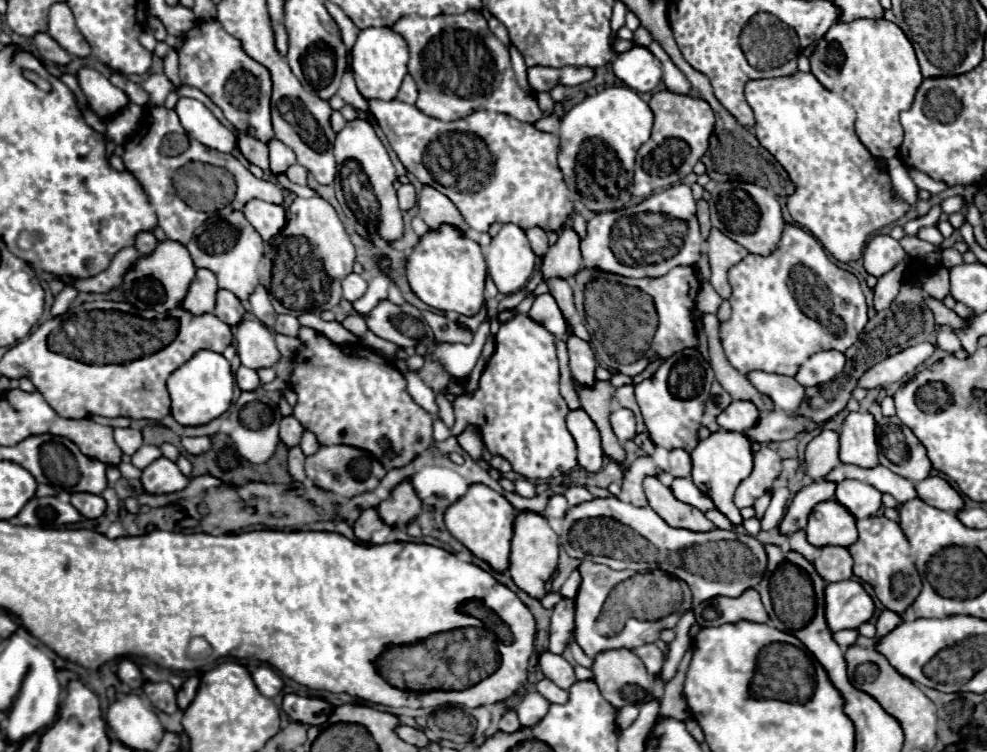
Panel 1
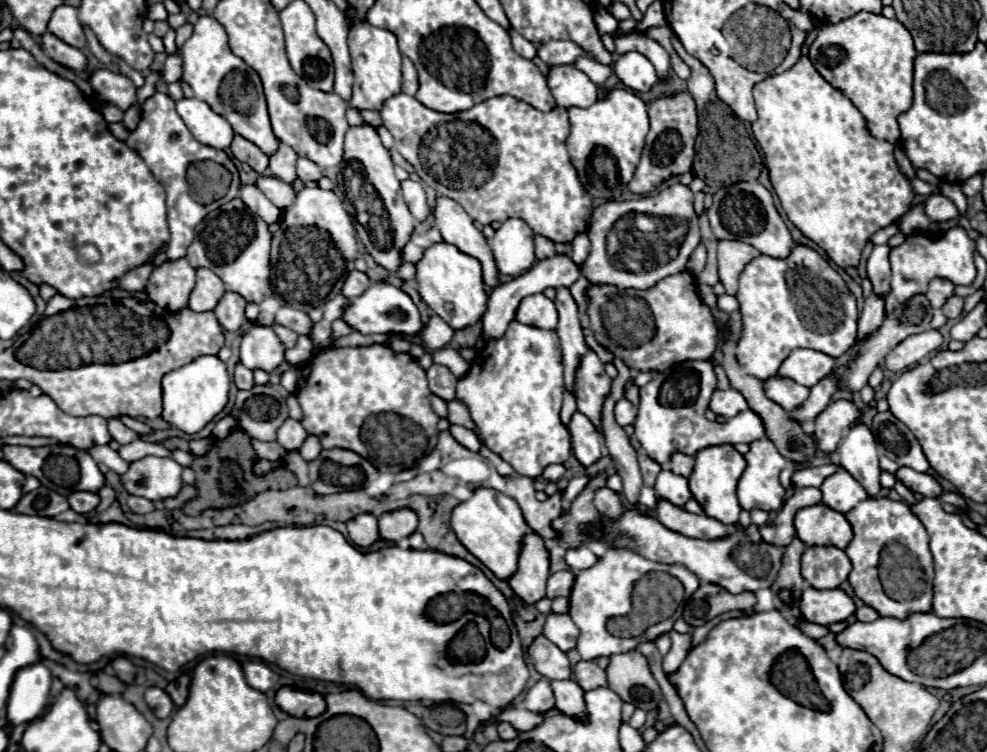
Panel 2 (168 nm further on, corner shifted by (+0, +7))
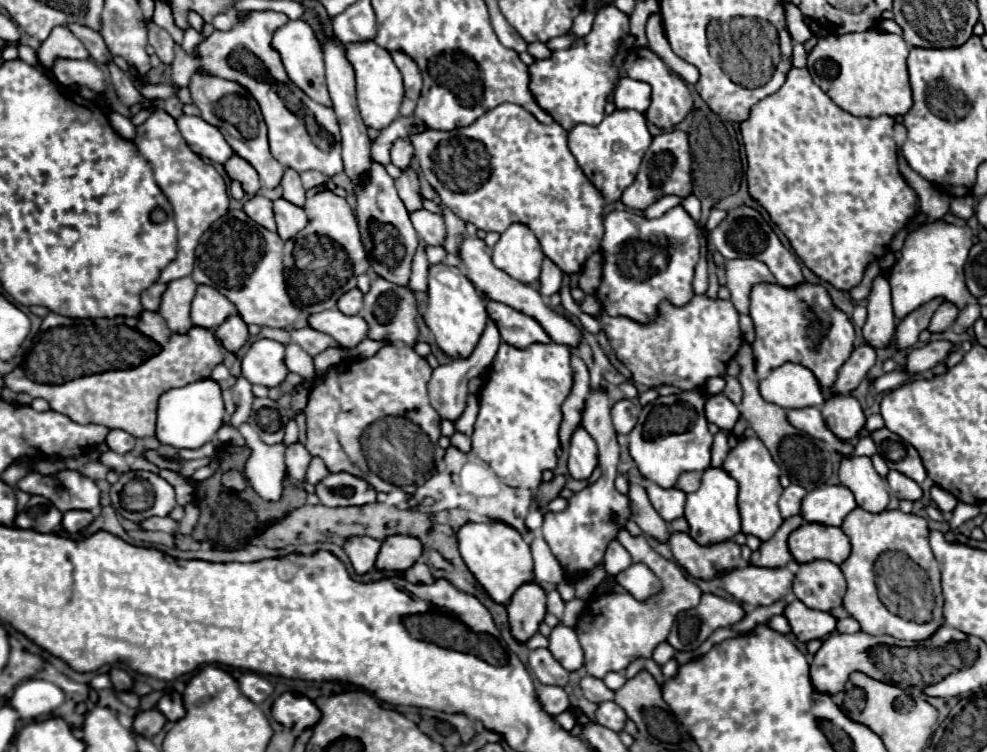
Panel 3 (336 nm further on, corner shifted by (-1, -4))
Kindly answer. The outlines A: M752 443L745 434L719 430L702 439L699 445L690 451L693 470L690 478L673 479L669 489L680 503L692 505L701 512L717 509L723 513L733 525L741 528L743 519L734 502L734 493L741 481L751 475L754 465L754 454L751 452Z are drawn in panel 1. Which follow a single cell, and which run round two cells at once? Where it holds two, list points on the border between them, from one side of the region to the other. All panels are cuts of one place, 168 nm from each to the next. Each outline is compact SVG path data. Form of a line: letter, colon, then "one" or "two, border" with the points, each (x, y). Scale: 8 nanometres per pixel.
A: two, border (690, 477), (692, 482), (710, 500), (714, 508)

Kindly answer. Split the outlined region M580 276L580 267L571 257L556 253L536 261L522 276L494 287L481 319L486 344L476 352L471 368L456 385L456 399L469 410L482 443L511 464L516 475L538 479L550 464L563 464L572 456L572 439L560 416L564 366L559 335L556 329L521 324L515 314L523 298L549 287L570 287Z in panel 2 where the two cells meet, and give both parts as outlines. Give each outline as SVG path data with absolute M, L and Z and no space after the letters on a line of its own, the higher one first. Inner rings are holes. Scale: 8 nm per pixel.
M557 254L547 259L538 260L532 268L522 276L513 278L510 282L497 285L490 293L488 293L487 310L483 313L482 317L482 336L485 341L494 340L503 336L507 331L507 327L515 319L517 308L523 298L531 296L532 294L543 293L546 288L570 287L577 279L582 276L580 267L575 264L571 257L565 254Z
M513 319L503 336L488 340L484 345L476 352L467 374L458 380L456 399L469 410L484 446L511 464L516 475L541 478L547 466L563 464L572 456L571 434L560 416L564 400L564 366L559 335L556 329L537 328Z

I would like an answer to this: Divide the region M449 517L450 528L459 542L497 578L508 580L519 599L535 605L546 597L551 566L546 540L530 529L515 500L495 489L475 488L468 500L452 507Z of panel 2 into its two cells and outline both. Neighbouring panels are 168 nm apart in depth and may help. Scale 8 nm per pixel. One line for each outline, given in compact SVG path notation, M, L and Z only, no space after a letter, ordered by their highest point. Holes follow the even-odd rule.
M475 488L468 500L452 507L449 517L450 528L459 542L497 578L508 580L517 571L521 540L530 526L515 500L495 489Z
M529 529L521 540L517 571L508 578L509 586L523 602L535 605L546 597L551 558L546 540Z

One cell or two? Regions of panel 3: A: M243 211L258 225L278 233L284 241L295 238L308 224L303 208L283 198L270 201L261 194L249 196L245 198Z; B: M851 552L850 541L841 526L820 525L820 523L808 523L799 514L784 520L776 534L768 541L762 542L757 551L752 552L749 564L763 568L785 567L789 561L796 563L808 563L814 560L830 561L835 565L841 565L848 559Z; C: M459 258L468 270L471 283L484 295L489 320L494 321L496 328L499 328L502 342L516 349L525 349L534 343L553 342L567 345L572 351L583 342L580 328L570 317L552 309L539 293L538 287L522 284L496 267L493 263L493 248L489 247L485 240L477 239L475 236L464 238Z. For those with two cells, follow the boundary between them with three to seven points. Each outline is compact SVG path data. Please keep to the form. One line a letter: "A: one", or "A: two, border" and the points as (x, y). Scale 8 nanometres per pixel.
A: two, border (273, 201), (272, 212), (276, 231)
B: two, border (805, 522), (800, 524), (787, 537), (787, 548), (793, 558)
C: two, border (484, 296), (486, 295), (499, 302), (504, 302), (531, 316), (543, 328), (551, 341)

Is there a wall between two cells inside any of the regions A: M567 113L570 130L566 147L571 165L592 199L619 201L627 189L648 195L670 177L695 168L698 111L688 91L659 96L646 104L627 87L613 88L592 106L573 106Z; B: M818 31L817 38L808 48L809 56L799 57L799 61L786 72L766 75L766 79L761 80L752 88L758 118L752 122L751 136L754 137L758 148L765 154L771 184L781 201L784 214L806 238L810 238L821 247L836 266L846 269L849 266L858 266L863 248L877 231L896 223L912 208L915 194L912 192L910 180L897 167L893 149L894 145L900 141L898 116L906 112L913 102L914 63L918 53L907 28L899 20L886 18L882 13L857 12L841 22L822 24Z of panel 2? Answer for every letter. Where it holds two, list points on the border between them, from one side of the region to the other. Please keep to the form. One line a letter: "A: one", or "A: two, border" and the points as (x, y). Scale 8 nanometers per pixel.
A: two, border (648, 104), (647, 117), (649, 128), (638, 163), (627, 184), (628, 188)
B: two, border (808, 56), (812, 66), (847, 96), (862, 116), (866, 129), (876, 138), (893, 145)

